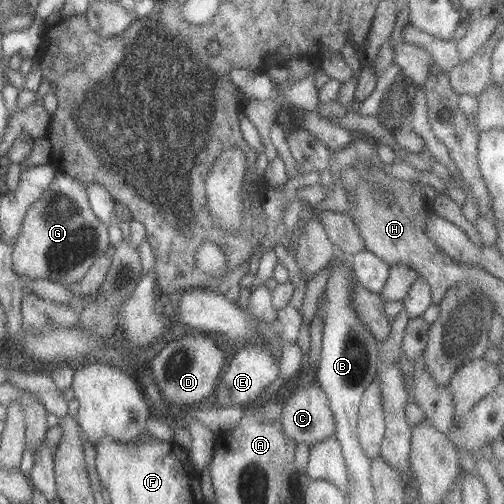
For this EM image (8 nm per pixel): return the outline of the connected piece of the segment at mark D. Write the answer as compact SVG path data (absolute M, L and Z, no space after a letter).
M189 335L189 338L173 338L163 350L159 350L149 368L164 404L176 408L193 407L213 394L228 358L209 337L197 335L191 338Z

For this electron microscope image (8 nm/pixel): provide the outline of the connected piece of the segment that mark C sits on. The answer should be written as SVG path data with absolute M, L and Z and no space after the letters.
M316 384L305 385L295 390L290 396L282 398L281 413L277 420L281 424L285 437L296 445L303 442L311 446L333 437L335 433L335 422L325 393Z

